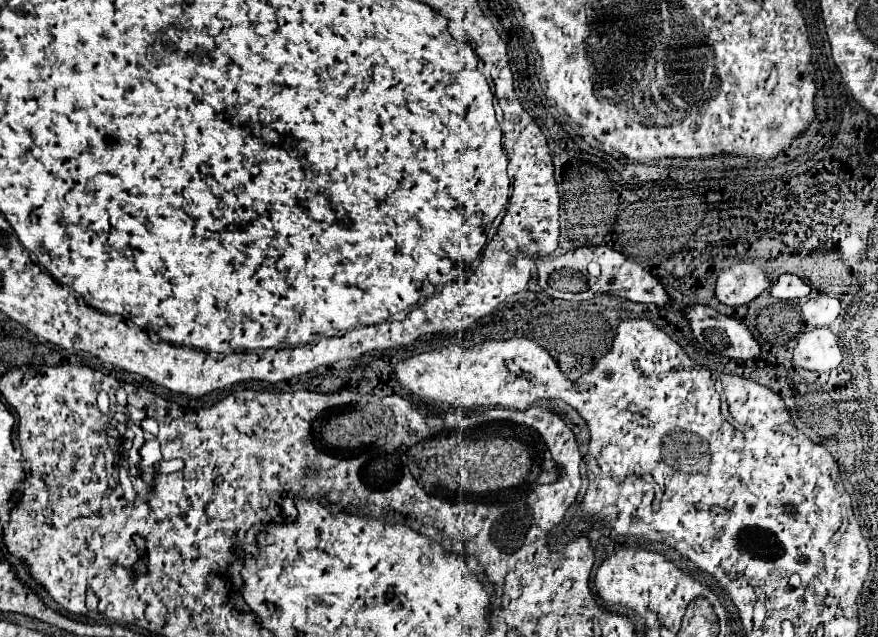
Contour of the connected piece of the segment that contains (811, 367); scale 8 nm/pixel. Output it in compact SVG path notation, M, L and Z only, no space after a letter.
M829 329L805 331L797 339L793 361L807 371L831 371L841 363L841 351Z

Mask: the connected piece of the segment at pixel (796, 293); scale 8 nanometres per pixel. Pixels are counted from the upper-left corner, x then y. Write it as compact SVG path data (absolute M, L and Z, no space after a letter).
M781 275L773 285L771 285L771 295L775 299L787 301L787 299L803 299L809 295L809 285L803 283L797 275Z

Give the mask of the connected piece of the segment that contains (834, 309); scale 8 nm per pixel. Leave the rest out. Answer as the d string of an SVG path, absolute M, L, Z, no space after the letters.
M829 295L813 297L801 305L801 313L811 327L829 327L839 317L839 311L839 299Z

